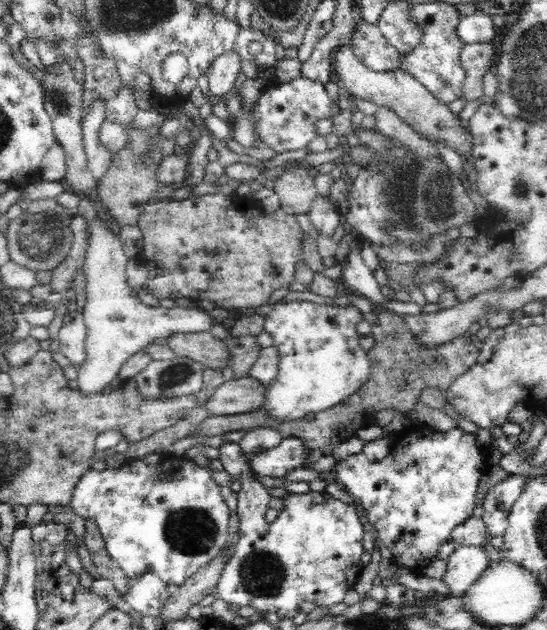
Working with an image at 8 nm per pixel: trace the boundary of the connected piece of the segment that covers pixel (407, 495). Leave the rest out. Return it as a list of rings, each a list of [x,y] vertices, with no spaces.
[[[418,422],[418,426],[408,426],[408,428],[398,431],[395,434],[395,440],[392,443],[390,452],[386,455],[386,458],[382,462],[371,462],[363,451],[357,454],[349,455],[344,458],[341,462],[336,462],[336,473],[337,479],[339,479],[350,492],[350,495],[354,499],[358,499],[366,511],[366,517],[368,518],[368,523],[373,526],[378,535],[380,535],[380,540],[384,541],[384,544],[390,549],[392,553],[395,565],[398,567],[409,568],[411,572],[424,571],[428,568],[432,562],[437,560],[438,552],[441,546],[444,546],[447,542],[451,541],[452,532],[456,526],[462,524],[473,516],[474,508],[476,508],[476,494],[478,494],[478,485],[480,484],[480,478],[489,469],[487,466],[487,460],[485,459],[485,452],[493,449],[493,447],[485,448],[484,450],[476,446],[476,434],[471,434],[460,429],[460,427],[451,429],[447,432],[438,431],[428,425],[423,425]]]

